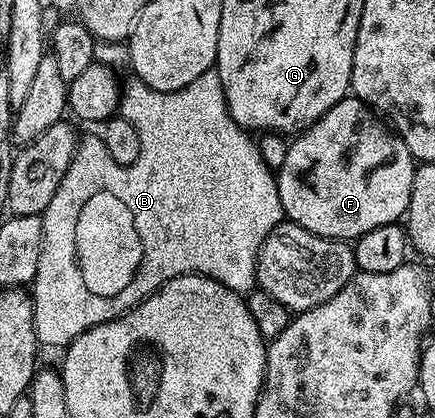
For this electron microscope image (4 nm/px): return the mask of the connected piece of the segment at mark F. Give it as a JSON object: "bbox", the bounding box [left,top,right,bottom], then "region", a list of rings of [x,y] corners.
{"bbox":[277,96,417,240],"region":[[[354,96],[343,98],[337,104],[333,104],[333,108],[329,108],[329,112],[325,112],[325,116],[321,116],[319,122],[314,122],[306,132],[300,133],[287,147],[285,164],[277,171],[279,199],[283,205],[286,221],[307,229],[308,232],[317,235],[317,237],[336,240],[358,240],[362,234],[369,232],[373,228],[396,225],[406,215],[409,192],[413,192],[413,176],[415,175],[416,165],[417,163],[412,158],[409,148],[382,117],[377,116],[375,111],[366,106],[360,98]]]}

